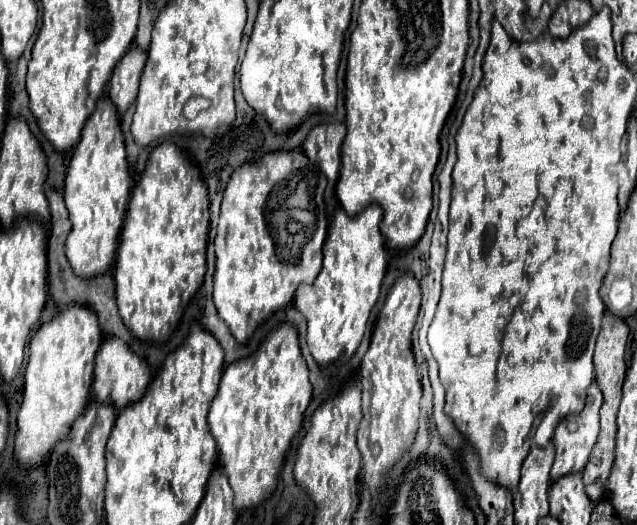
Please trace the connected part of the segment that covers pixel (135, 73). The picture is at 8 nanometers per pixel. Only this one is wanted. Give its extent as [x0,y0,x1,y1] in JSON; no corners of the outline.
[109,46,147,116]

